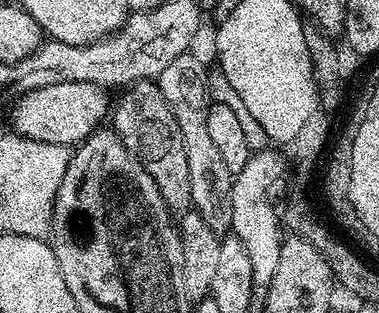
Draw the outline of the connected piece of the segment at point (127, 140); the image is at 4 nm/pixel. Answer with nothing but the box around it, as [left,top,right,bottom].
[113,80,193,213]

